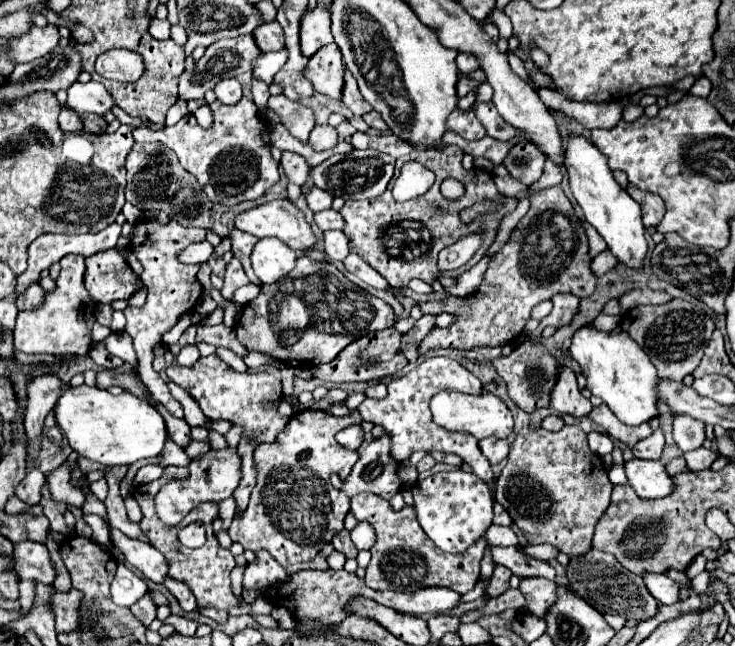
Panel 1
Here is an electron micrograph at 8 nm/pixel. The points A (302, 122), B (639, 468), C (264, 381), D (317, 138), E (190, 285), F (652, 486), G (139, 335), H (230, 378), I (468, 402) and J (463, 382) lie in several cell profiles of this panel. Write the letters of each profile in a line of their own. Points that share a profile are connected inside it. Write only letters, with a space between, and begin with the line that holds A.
A
B F
C H
D
E G
I
J

